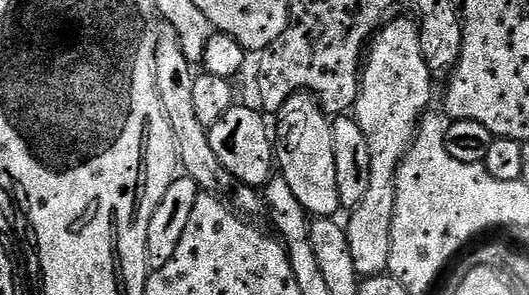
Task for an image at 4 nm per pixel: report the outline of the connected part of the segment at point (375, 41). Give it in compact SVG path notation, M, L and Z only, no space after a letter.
M406 17L387 20L374 34L360 72L362 82L352 108L352 116L358 122L360 131L364 131L364 139L368 142L372 171L368 175L368 191L349 214L350 222L345 222L344 228L348 235L348 251L352 255L352 263L359 278L365 279L387 272L388 251L392 248L390 228L396 203L394 179L398 174L398 164L410 150L423 113L431 108L432 78L420 51L417 24Z

